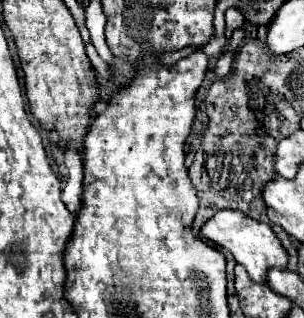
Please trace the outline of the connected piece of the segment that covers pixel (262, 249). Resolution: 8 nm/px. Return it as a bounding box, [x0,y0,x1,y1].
[202,209,288,283]

